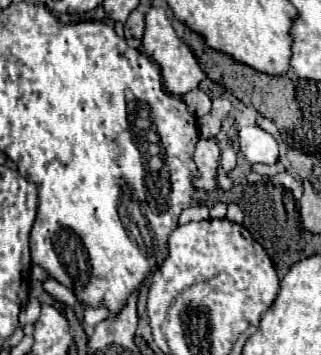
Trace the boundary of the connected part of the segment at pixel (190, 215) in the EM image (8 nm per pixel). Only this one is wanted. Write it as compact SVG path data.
M191 205L189 209L185 209L179 217L179 223L187 223L187 221L201 221L201 219L209 219L209 211L205 205Z

